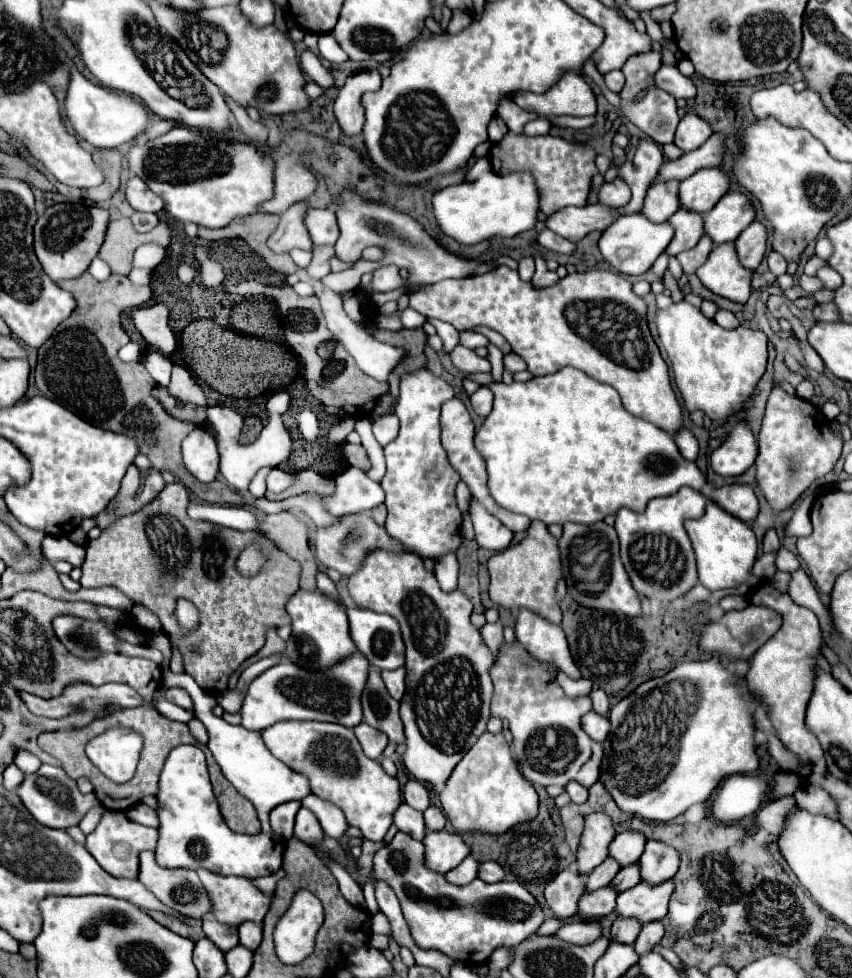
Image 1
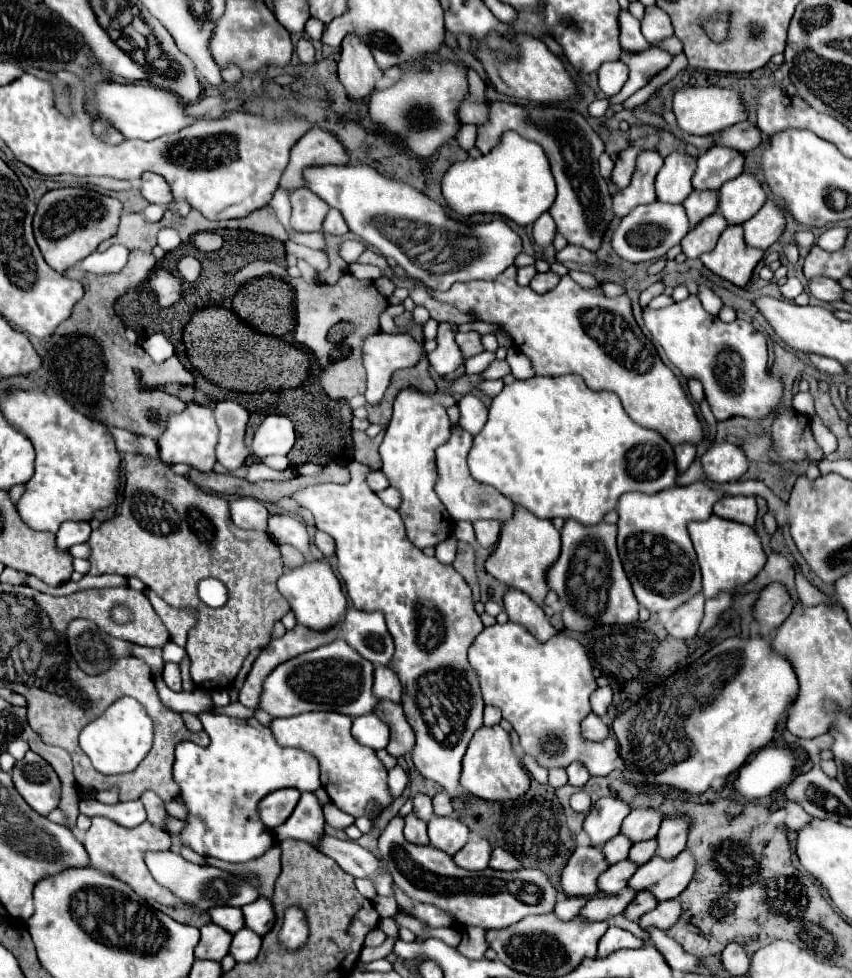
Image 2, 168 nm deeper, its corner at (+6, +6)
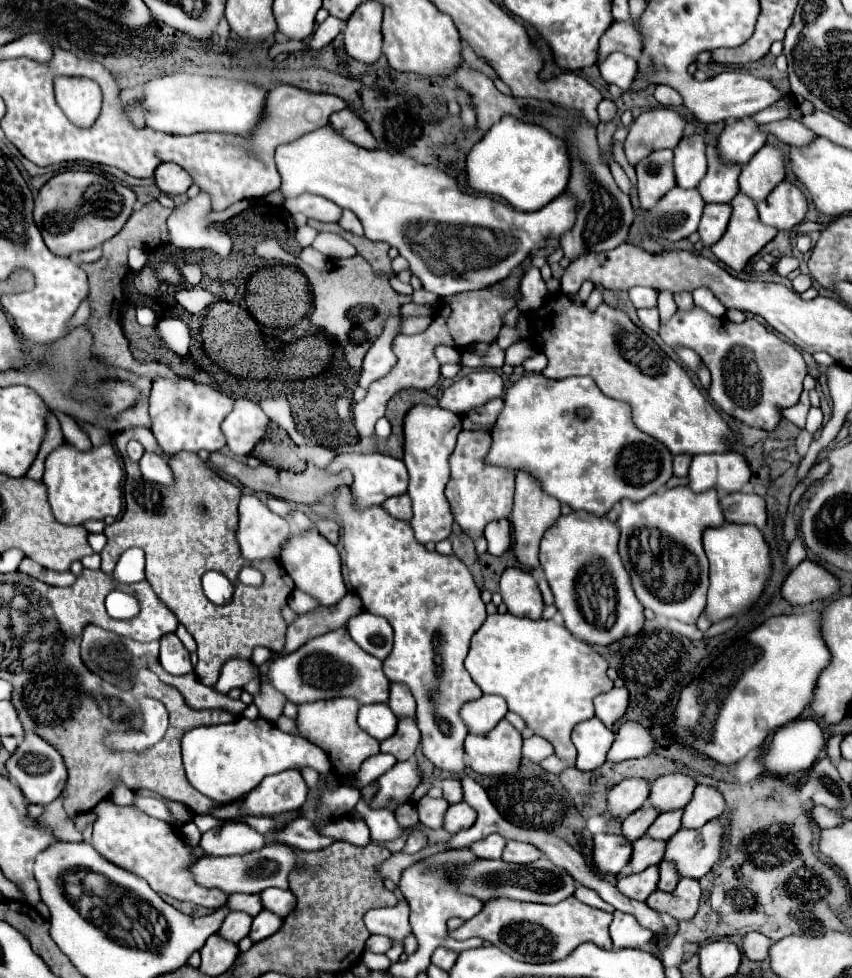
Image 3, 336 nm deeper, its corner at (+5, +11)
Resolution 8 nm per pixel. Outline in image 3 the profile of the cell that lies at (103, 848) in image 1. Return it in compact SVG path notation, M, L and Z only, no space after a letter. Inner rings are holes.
M108 801L98 803L94 809L98 813L98 819L94 823L92 847L104 859L146 879L154 891L166 893L178 901L192 901L208 909L218 909L218 905L222 905L228 899L224 891L204 889L202 885L194 881L190 867L198 859L190 853L186 841L182 839L182 833L178 837L176 829L170 823L154 819L136 807L122 807L122 805L108 803Z

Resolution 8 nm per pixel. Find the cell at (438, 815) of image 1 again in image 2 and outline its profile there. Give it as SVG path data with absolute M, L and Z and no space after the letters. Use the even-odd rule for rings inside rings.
M441 792L433 798L433 810L435 816L451 816L453 814L453 806L451 806L451 796L447 792Z

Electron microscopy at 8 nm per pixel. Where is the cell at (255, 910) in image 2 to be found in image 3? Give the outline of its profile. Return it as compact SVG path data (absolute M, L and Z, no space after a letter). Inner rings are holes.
M270 887L270 889L264 889L260 895L262 895L264 909L272 909L274 913L280 913L282 917L286 917L296 907L296 897L290 889Z

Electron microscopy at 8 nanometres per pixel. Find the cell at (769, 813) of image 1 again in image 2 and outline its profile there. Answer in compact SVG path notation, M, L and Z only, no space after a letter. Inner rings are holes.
M785 800L785 806L783 806L783 808L787 810L785 826L787 826L789 830L799 830L799 828L803 828L807 822L811 822L811 816L805 814L805 810L803 810L799 804L791 802L791 808L789 808L789 802Z

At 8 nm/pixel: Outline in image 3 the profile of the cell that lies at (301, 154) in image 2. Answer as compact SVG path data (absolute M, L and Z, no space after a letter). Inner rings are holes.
M344 109L340 113L334 113L330 117L330 125L340 131L344 137L348 137L350 141L354 141L360 147L366 149L376 149L376 139L372 135L372 131L368 129L368 125L352 111L352 109Z

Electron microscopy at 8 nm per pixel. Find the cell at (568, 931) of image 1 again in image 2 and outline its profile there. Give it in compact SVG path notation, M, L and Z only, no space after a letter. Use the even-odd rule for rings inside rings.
M625 890L623 896L593 896L587 900L587 904L579 912L581 922L601 922L601 920L611 920L613 916L621 914L631 902L635 894L631 890Z

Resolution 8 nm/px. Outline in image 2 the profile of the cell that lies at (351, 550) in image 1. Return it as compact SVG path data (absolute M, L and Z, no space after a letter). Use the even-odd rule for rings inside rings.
M321 530L315 532L315 546L323 552L325 558L329 558L329 556L335 554L335 540L329 538L329 536L327 536L325 532L321 532Z

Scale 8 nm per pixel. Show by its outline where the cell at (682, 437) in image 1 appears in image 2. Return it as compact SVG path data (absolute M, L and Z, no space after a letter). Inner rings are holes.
M677 444L675 446L675 460L679 466L679 472L685 472L691 462L695 460L695 446L693 444Z

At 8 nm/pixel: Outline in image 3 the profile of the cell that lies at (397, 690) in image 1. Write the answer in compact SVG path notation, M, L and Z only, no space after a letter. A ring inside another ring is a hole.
M402 683L390 685L390 709L396 713L396 717L414 717L416 713L416 701L410 693L410 689Z

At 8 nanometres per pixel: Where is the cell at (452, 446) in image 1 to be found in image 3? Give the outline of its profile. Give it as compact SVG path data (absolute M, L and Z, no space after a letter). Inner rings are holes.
M466 431L458 433L458 443L452 453L450 469L452 477L446 485L446 497L452 507L452 515L462 531L470 537L482 537L484 527L490 521L508 519L512 513L512 497L514 497L514 473L504 467L486 465L484 457L488 455L492 445L490 433L484 431Z

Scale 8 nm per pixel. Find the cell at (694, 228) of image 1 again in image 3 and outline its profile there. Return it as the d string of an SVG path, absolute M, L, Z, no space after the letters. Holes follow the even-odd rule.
M708 145L708 173L700 181L698 189L706 203L730 203L732 197L740 191L738 175L742 171L742 165L738 163L724 163L718 157L718 151L714 145Z

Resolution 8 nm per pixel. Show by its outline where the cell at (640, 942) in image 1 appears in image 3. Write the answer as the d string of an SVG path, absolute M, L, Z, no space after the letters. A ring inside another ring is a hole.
M684 877L672 893L654 891L646 903L648 903L648 907L652 907L656 911L670 913L678 921L682 921L682 919L694 917L694 913L698 911L700 895L702 895L702 891L700 891L698 879Z

